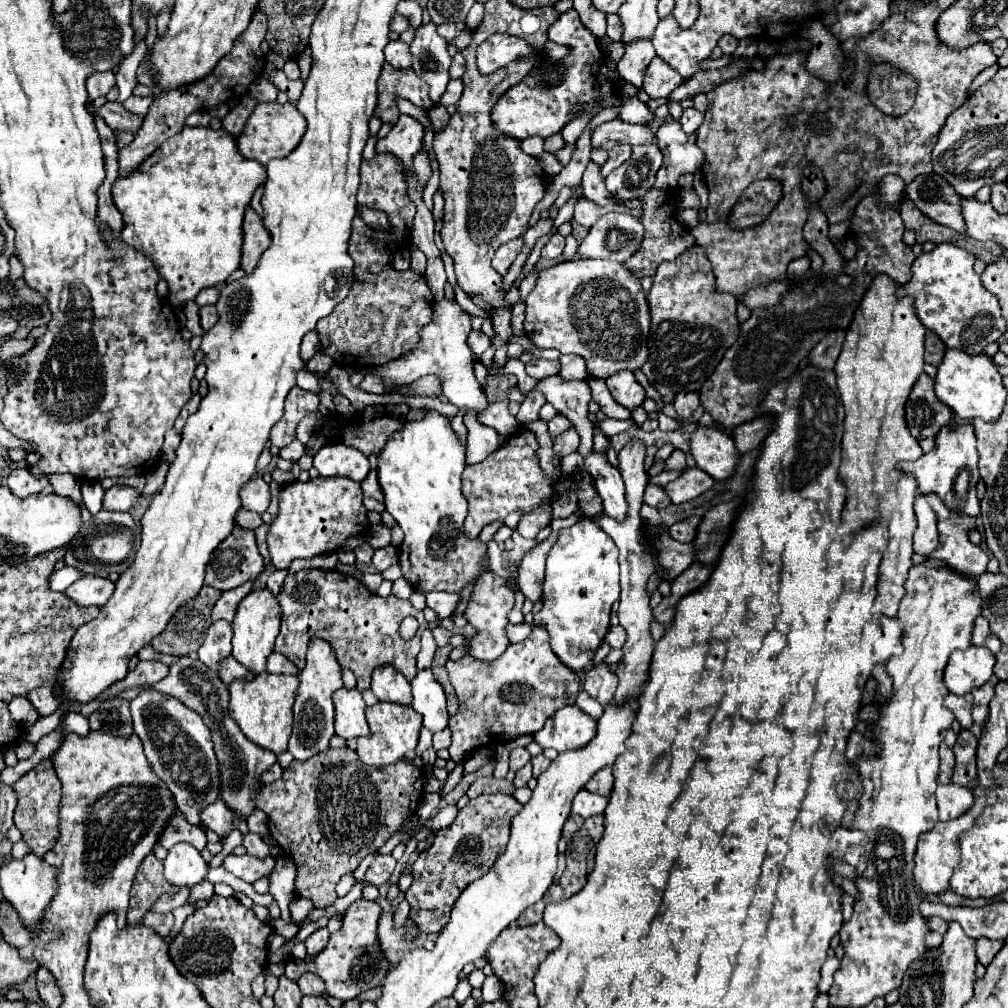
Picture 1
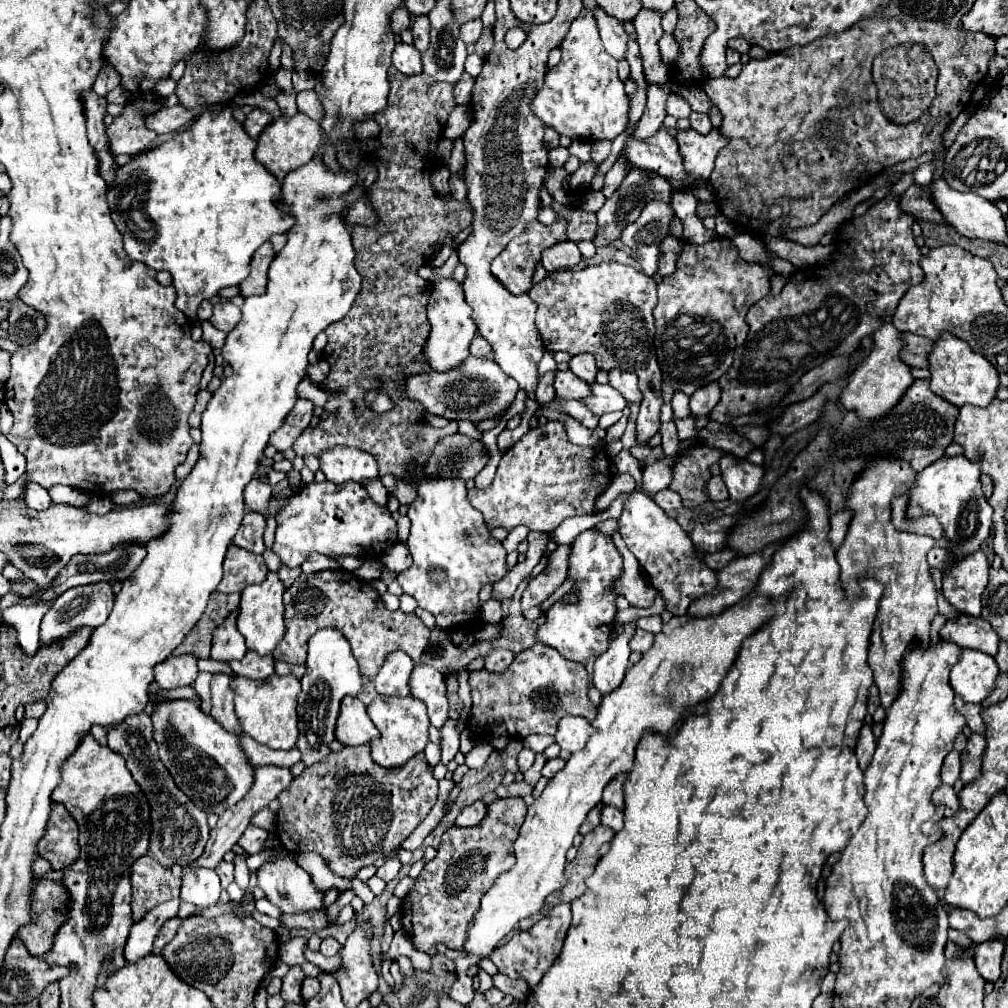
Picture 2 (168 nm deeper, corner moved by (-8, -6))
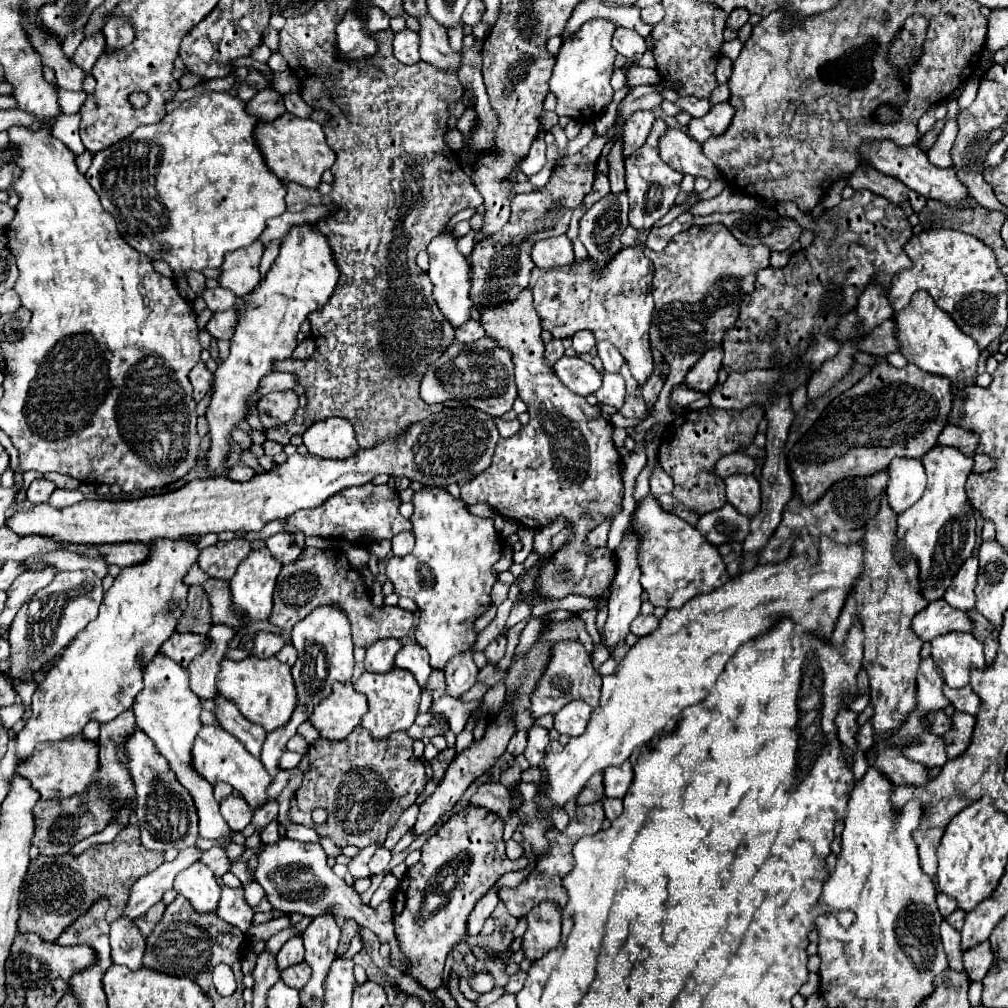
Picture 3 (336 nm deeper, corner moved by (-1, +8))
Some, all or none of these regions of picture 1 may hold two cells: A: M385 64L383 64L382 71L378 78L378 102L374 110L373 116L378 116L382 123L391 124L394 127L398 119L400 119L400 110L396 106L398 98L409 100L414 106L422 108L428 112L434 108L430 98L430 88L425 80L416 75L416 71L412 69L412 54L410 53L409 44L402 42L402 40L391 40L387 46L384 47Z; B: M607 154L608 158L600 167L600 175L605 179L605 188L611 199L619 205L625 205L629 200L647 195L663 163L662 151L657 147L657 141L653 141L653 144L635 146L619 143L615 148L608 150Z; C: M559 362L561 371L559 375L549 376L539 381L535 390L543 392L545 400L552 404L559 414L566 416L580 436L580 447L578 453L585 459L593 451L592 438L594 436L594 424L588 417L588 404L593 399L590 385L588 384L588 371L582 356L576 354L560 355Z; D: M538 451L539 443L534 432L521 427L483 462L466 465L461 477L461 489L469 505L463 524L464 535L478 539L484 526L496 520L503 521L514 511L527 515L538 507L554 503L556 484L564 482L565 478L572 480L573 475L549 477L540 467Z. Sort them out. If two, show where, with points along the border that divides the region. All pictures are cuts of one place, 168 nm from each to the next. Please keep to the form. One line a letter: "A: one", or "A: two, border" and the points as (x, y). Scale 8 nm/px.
A: two, border (385, 63), (389, 63), (396, 68), (411, 67)
B: two, border (632, 146), (629, 157), (604, 178)
C: two, border (558, 375), (565, 379), (586, 379)
D: one

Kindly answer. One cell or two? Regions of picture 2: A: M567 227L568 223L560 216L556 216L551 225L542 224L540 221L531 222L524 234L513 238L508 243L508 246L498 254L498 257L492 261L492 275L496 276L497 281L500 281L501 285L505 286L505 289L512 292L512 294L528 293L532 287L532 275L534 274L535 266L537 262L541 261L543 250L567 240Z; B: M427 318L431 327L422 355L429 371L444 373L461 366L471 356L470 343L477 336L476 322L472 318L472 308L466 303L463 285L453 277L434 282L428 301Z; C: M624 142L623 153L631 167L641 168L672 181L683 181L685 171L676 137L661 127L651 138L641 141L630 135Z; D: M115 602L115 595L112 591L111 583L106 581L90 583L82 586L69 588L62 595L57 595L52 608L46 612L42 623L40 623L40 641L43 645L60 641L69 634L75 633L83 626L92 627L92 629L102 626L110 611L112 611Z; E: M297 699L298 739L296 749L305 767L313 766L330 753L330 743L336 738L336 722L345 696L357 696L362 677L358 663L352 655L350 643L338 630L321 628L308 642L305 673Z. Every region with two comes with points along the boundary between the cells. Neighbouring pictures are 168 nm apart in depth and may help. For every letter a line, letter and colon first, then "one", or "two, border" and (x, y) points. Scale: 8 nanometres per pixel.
A: one
B: one
C: one
D: one
E: one

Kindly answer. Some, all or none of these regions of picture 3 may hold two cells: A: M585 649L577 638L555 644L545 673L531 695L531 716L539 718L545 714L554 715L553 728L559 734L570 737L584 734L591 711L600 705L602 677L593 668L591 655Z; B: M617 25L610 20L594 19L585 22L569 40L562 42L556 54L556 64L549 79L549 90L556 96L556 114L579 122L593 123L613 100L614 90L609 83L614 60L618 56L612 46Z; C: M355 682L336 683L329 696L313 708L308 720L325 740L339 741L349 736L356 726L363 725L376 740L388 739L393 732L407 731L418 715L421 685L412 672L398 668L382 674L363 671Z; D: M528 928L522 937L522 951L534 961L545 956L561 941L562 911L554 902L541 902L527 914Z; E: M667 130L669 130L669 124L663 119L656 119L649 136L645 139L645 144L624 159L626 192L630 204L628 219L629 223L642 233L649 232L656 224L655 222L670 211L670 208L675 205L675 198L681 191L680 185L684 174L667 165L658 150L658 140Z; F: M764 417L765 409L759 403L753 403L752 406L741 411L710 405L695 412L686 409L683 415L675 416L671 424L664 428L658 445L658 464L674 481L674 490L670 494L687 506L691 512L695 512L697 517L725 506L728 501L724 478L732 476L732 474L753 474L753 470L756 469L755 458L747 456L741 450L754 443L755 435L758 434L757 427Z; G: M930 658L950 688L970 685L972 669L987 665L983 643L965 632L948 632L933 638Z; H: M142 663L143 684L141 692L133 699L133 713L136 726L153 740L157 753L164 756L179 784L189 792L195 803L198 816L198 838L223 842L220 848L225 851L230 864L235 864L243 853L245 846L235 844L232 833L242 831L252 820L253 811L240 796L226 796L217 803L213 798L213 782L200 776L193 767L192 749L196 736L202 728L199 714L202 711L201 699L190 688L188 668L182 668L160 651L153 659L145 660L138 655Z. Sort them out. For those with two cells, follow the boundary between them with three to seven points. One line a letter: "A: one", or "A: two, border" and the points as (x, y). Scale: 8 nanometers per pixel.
A: two, border (594, 708), (582, 699), (573, 699), (553, 714)
B: one
C: two, border (352, 683), (352, 686), (365, 697), (367, 703), (367, 710), (362, 715), (361, 724)
D: one
E: one
F: two, border (740, 451), (723, 455), (713, 466), (713, 470), (723, 478)
G: one
H: two, border (219, 803), (219, 811), (232, 832)

